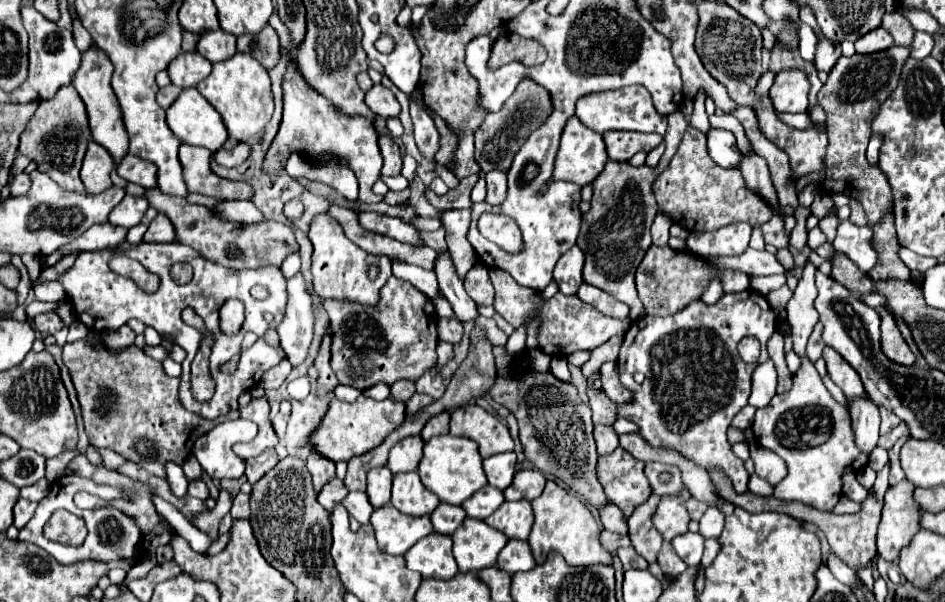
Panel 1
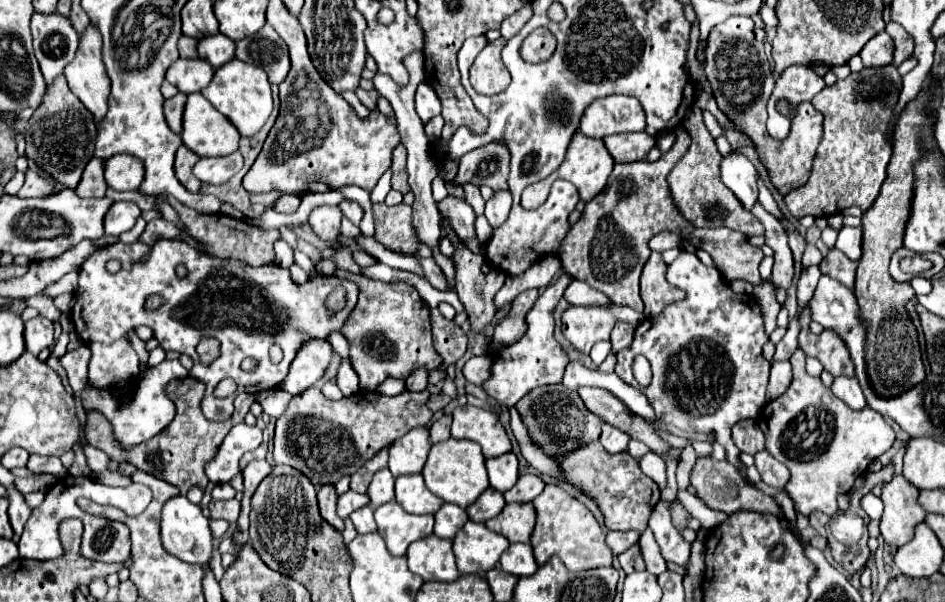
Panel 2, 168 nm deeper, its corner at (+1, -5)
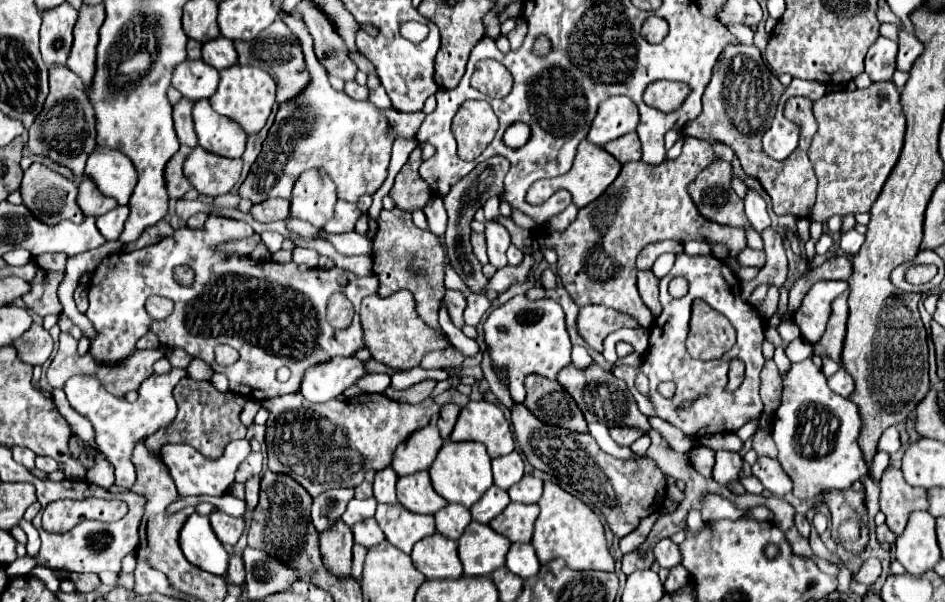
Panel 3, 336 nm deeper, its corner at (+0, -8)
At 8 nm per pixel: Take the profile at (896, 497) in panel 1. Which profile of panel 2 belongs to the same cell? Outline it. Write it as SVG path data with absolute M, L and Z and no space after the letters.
M901 475L883 485L881 499L885 511L881 517L881 537L891 547L903 547L915 535L915 527L923 523L927 511L917 503L919 489Z

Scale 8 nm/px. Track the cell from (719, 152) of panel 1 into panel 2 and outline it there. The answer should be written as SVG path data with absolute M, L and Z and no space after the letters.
M731 151L721 159L721 181L735 193L745 209L757 201L757 169L739 151Z

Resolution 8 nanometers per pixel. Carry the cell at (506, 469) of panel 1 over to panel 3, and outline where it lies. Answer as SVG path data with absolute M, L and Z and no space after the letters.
M510 452L506 456L492 460L492 472L494 472L494 484L498 488L508 490L524 476L524 460L518 452Z

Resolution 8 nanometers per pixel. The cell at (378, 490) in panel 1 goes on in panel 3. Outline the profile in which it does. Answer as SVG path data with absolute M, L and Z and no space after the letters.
M388 466L380 472L376 472L376 480L374 480L374 498L378 502L384 502L384 504L392 504L396 502L396 472Z

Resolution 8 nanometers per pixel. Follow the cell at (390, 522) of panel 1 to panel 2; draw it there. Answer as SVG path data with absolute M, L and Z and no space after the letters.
M397 501L375 509L377 531L385 539L391 555L405 555L407 547L433 533L433 515L411 515Z

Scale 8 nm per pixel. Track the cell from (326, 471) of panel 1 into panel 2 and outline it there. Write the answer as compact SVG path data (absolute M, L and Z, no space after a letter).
M321 485L317 489L317 499L319 499L319 509L321 509L323 519L329 521L331 525L335 525L335 529L343 531L343 519L335 511L335 501L337 501L335 485Z

